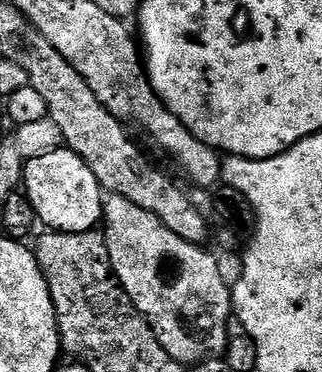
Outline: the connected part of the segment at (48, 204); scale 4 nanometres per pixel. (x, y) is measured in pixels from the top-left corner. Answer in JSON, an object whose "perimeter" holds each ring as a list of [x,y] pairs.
{"perimeter":[[[69,149],[29,160],[24,171],[24,194],[34,207],[37,222],[47,223],[45,226],[55,231],[66,231],[70,235],[93,231],[102,219],[103,187],[86,162]]]}

